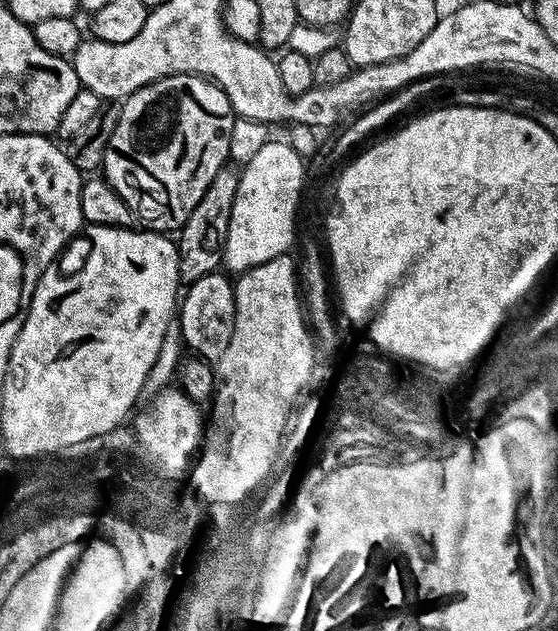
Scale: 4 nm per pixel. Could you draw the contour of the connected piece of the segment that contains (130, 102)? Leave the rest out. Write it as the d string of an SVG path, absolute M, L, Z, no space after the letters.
M166 75L163 79L156 80L155 83L144 85L139 91L133 91L121 104L121 109L118 124L108 141L106 152L102 158L101 170L104 172L104 178L107 183L112 185L114 192L125 201L128 209L132 209L132 213L136 216L139 224L159 233L177 232L188 221L192 209L196 209L196 201L200 201L200 197L204 197L204 193L212 185L212 177L216 177L216 173L221 171L224 164L230 159L230 130L233 127L235 116L230 110L228 97L216 84L210 82L209 79L202 78L200 75Z

